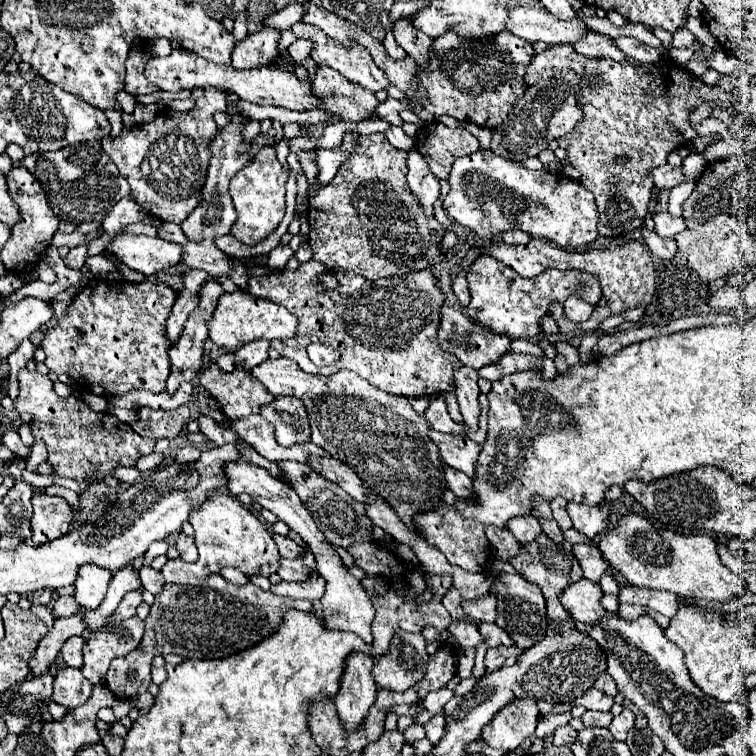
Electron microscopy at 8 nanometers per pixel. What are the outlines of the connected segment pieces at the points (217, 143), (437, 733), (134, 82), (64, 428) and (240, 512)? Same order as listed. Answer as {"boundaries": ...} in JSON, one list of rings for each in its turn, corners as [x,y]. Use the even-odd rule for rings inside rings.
{"boundaries":[[[[228,102],[226,114],[230,116],[230,124],[228,126],[220,126],[220,132],[216,134],[216,140],[212,140],[212,144],[208,144],[208,150],[212,150],[212,160],[208,164],[208,174],[206,174],[206,182],[202,188],[202,200],[200,204],[194,208],[194,212],[182,222],[182,230],[188,238],[192,240],[204,240],[204,238],[218,238],[230,232],[234,220],[236,220],[236,212],[234,212],[234,204],[228,192],[230,180],[234,178],[234,174],[244,168],[250,160],[250,142],[244,140],[242,136],[242,124],[246,124],[248,120],[238,112],[236,102]]],[[[436,714],[432,716],[426,724],[424,724],[424,730],[426,730],[426,738],[432,742],[432,744],[438,744],[442,734],[444,734],[444,716],[442,714]]],[[[132,48],[128,60],[126,60],[126,86],[124,90],[132,96],[138,94],[152,94],[158,92],[158,88],[144,76],[144,64],[150,58],[148,52],[142,52],[142,48]]],[[[22,368],[18,372],[18,384],[20,384],[20,394],[14,402],[14,408],[18,412],[28,412],[36,418],[32,422],[32,434],[34,440],[46,442],[50,454],[48,462],[54,466],[54,472],[58,476],[74,478],[84,488],[84,492],[80,494],[82,512],[74,510],[74,528],[80,528],[82,524],[90,522],[94,508],[106,498],[106,494],[120,490],[118,488],[120,482],[110,472],[118,466],[134,466],[140,456],[152,452],[156,439],[138,436],[130,426],[118,422],[108,412],[96,414],[82,400],[76,400],[72,396],[68,398],[56,396],[48,376],[30,372],[28,368]],[[92,472],[98,472],[104,480],[94,486],[86,486],[84,478],[90,476]]],[[[214,494],[210,496],[200,508],[192,510],[190,524],[194,528],[194,538],[198,546],[198,560],[188,564],[184,560],[168,560],[162,568],[164,582],[170,584],[202,584],[212,572],[220,572],[224,566],[238,568],[246,576],[270,576],[278,570],[280,554],[272,534],[268,532],[266,524],[258,520],[238,498],[230,494]]]]}

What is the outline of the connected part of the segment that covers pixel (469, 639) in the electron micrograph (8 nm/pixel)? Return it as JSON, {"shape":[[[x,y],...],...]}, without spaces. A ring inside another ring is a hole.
{"shape":[[[452,622],[448,632],[454,636],[454,640],[460,644],[460,646],[470,646],[470,648],[476,648],[480,644],[480,632],[474,624],[470,622]]]}

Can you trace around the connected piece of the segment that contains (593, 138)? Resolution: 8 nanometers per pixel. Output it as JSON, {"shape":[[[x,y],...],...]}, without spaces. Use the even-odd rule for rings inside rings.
{"shape":[[[620,36],[612,42],[616,48],[622,48],[626,58],[650,64],[586,58],[578,56],[572,46],[560,44],[536,54],[524,76],[526,86],[550,80],[566,70],[572,70],[580,78],[578,90],[584,94],[580,98],[584,116],[568,136],[558,140],[558,146],[568,152],[570,164],[582,174],[580,182],[594,194],[600,212],[598,232],[604,238],[624,236],[644,224],[654,188],[650,170],[666,164],[666,156],[672,150],[690,146],[698,138],[690,124],[690,112],[696,106],[716,100],[728,110],[730,118],[738,118],[736,102],[720,86],[702,82],[702,78],[690,74],[680,64],[672,62],[672,58],[664,60],[664,64],[656,64],[666,56],[664,50],[646,46],[630,36]],[[620,158],[624,158],[624,162],[618,162]]]}

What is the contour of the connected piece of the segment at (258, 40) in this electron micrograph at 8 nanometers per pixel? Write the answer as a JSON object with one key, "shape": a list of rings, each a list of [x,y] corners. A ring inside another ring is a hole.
{"shape":[[[262,28],[256,34],[248,34],[236,44],[232,52],[232,68],[244,70],[272,64],[272,60],[278,56],[278,40],[280,32],[270,28]]]}

